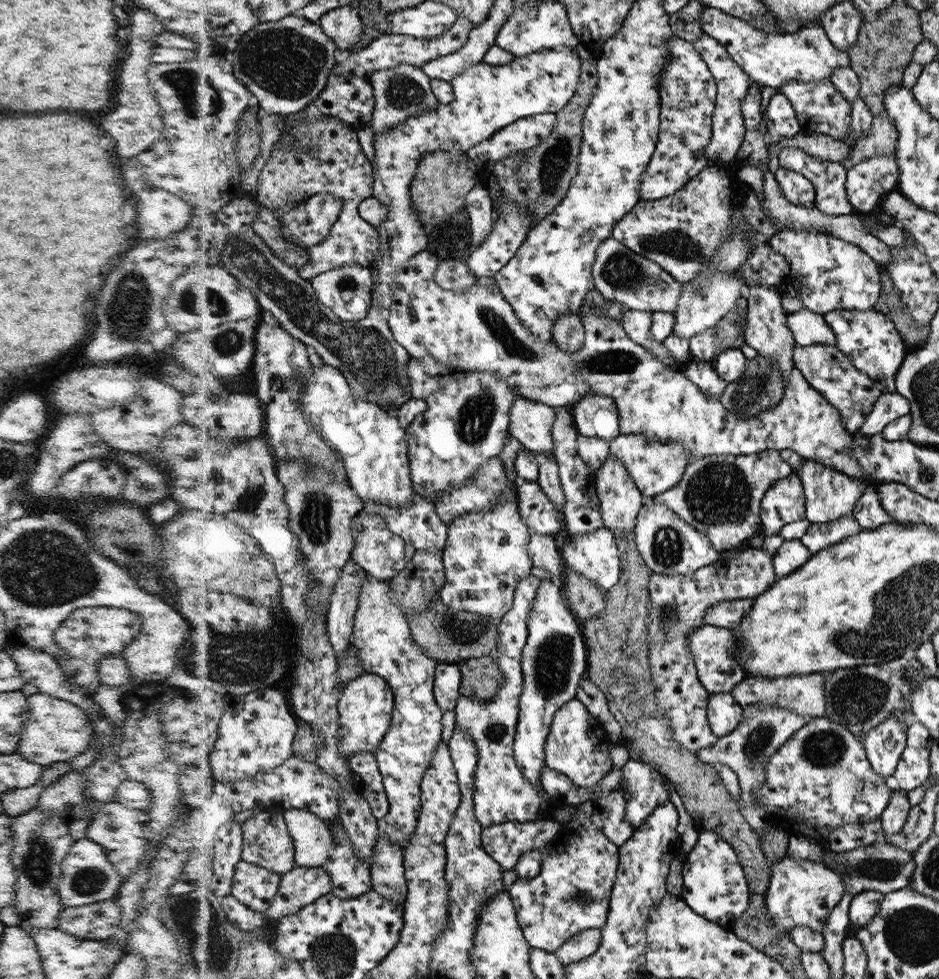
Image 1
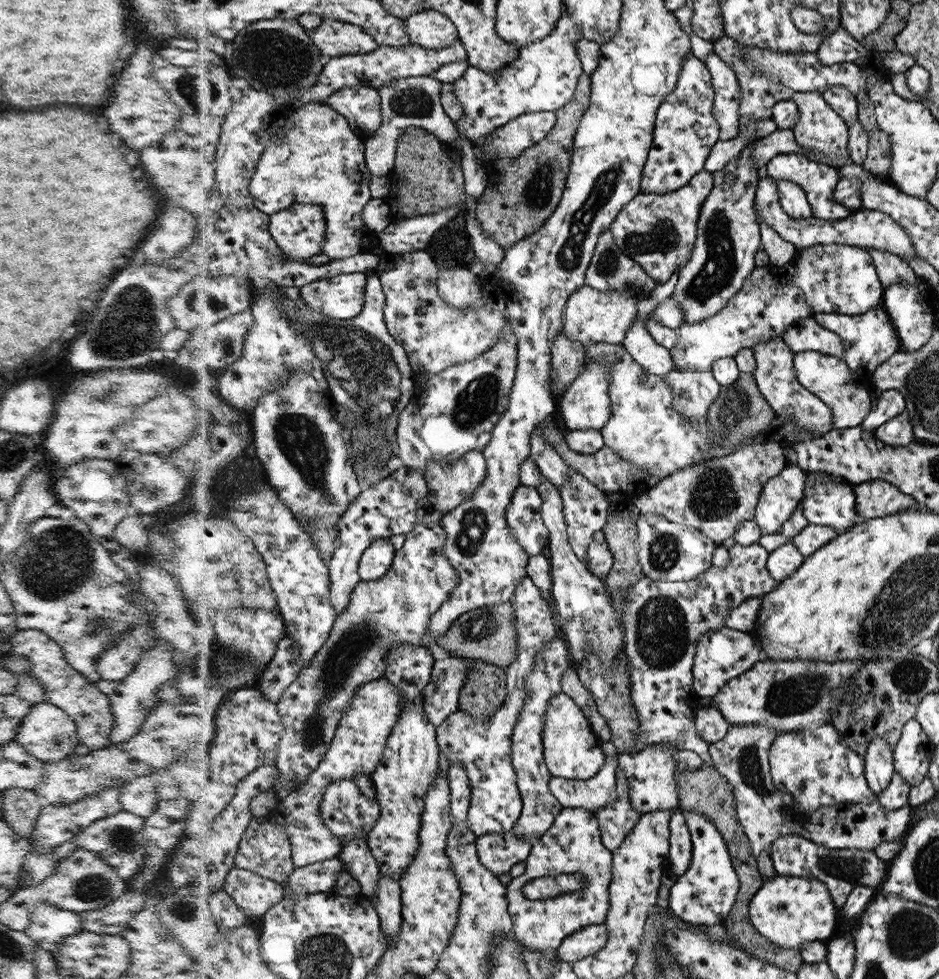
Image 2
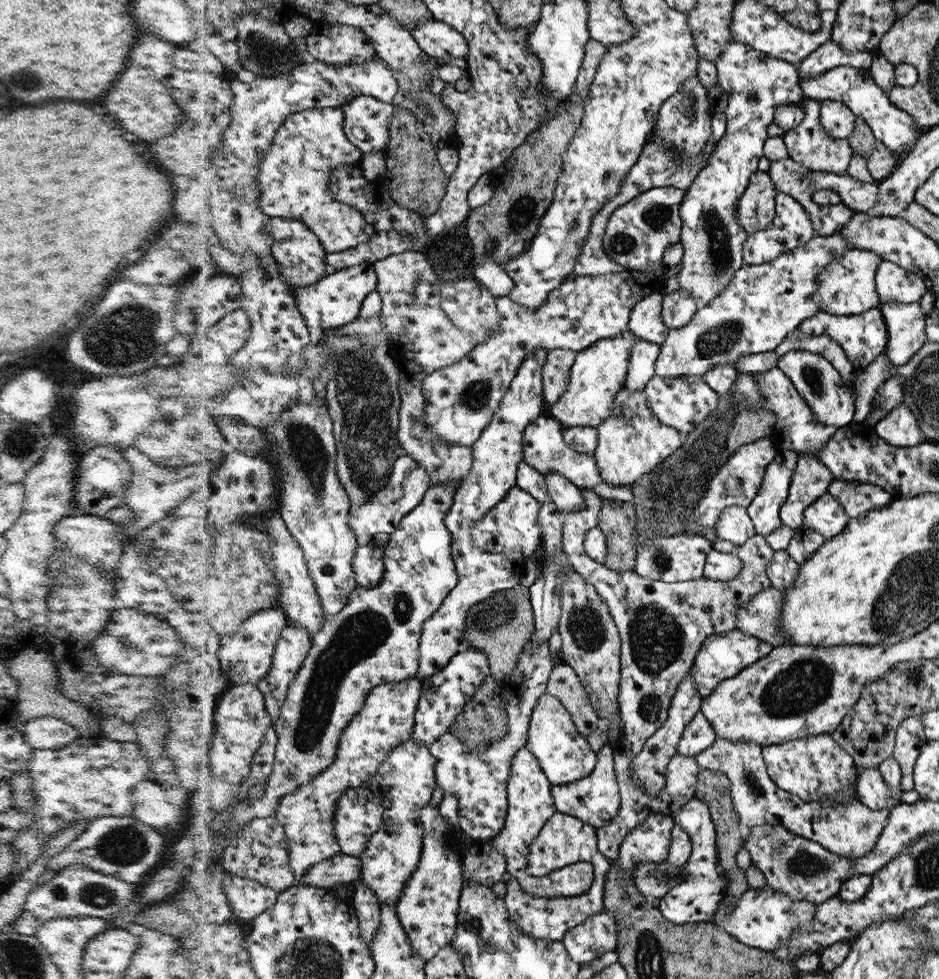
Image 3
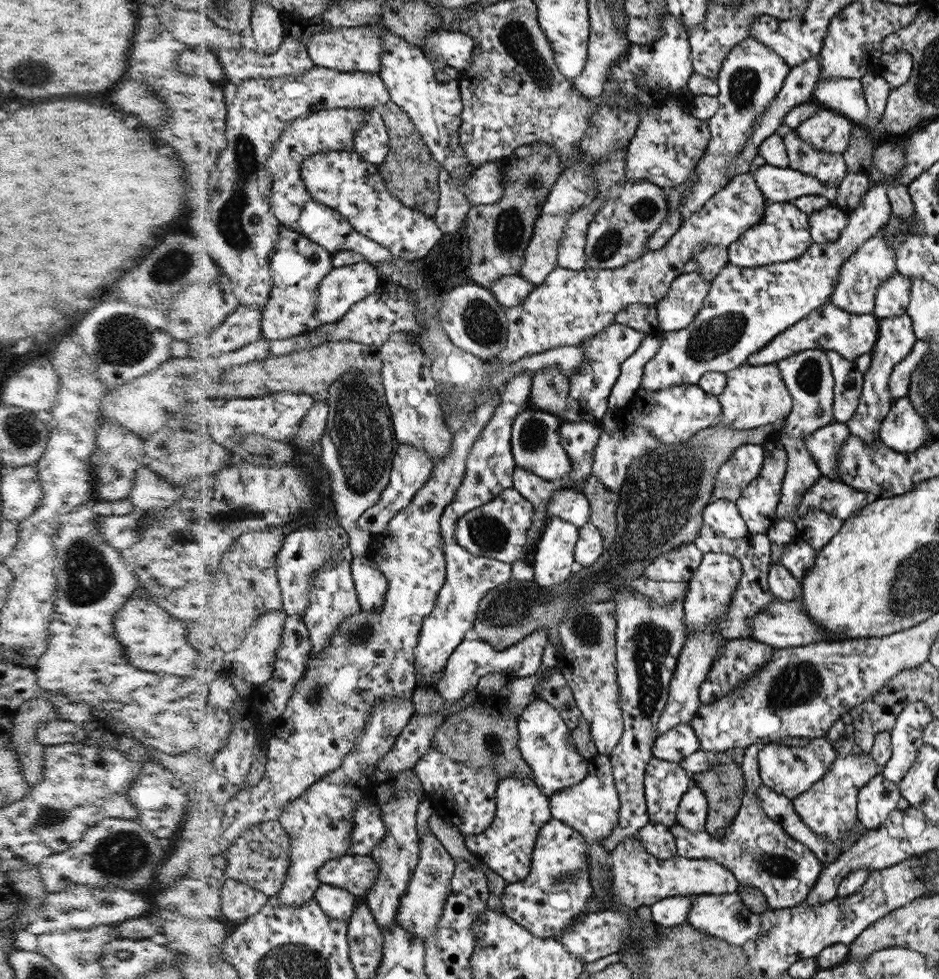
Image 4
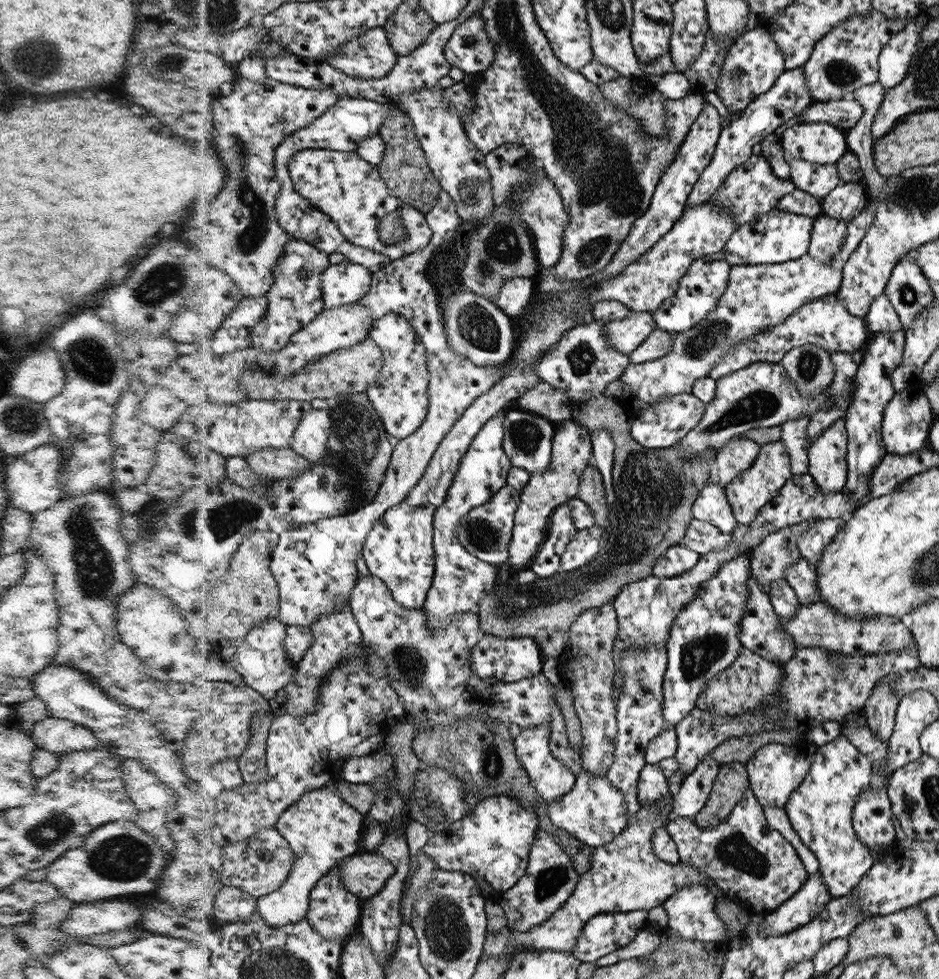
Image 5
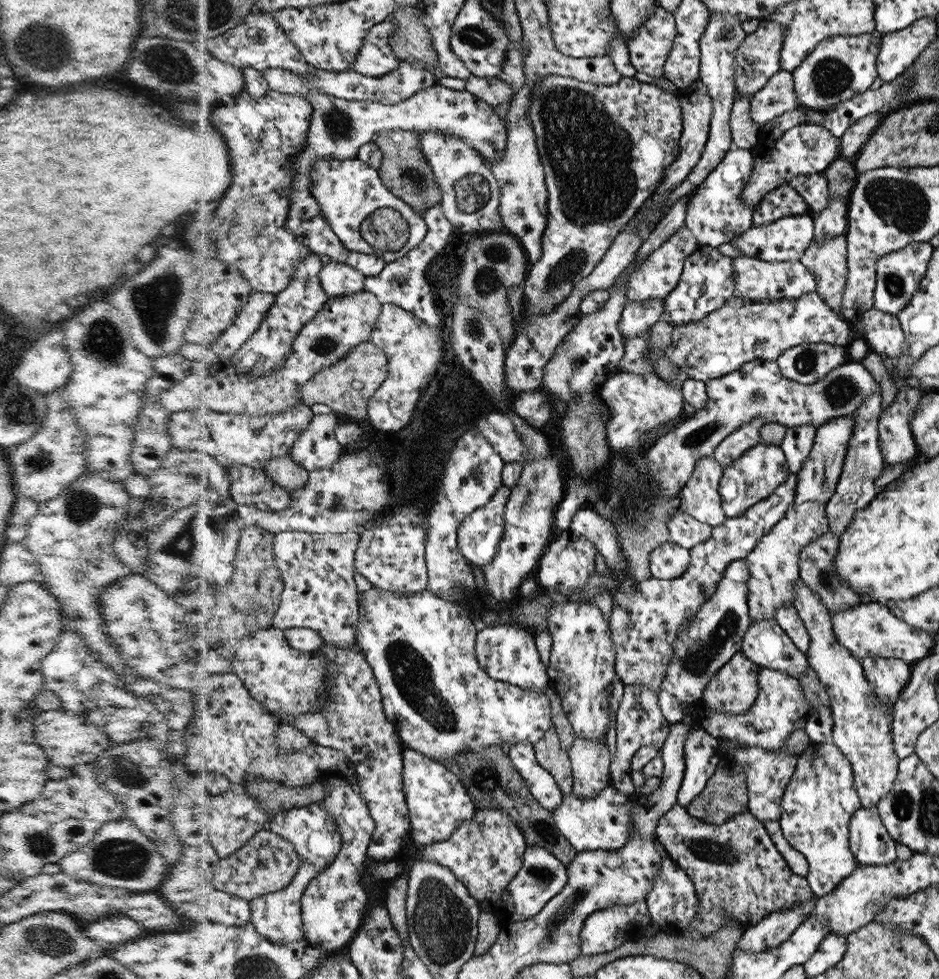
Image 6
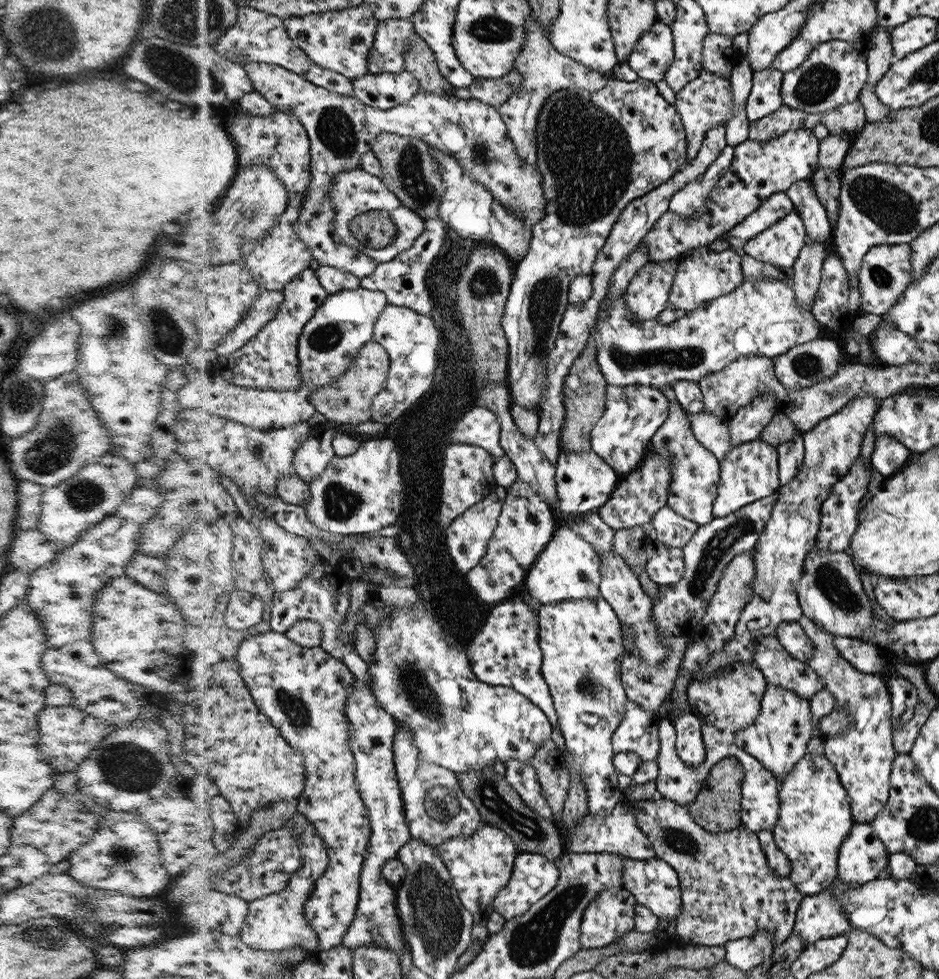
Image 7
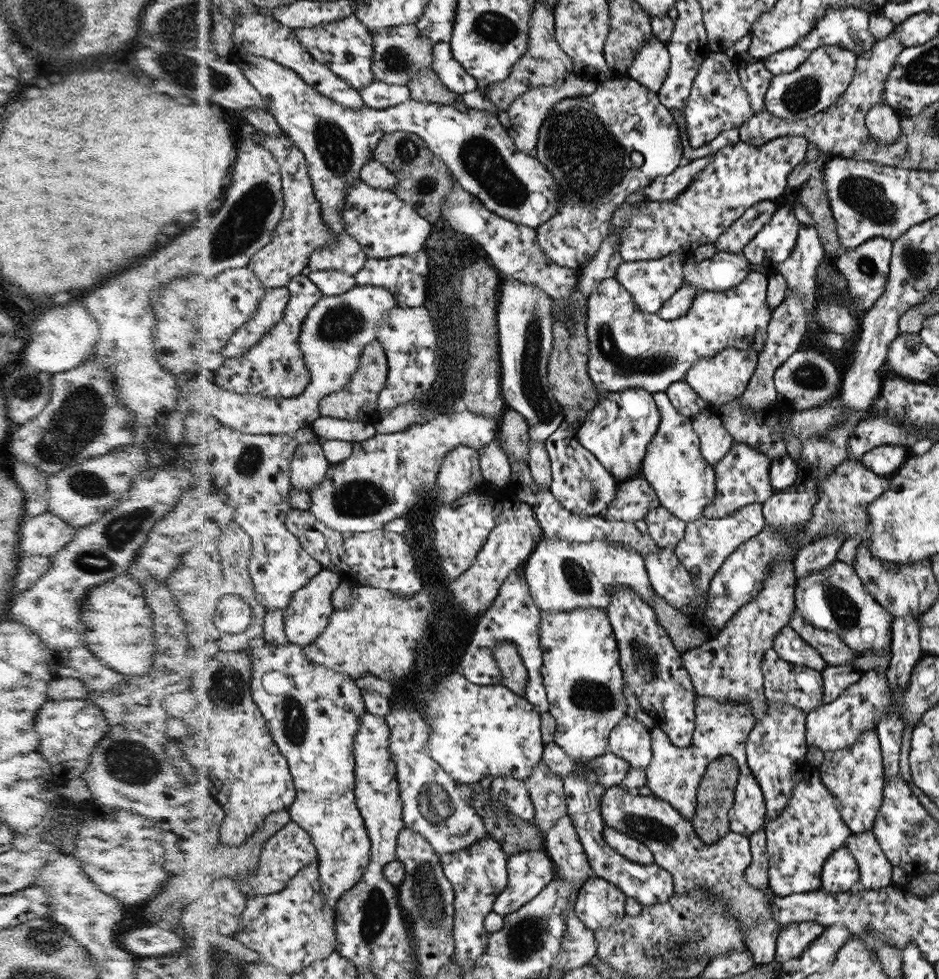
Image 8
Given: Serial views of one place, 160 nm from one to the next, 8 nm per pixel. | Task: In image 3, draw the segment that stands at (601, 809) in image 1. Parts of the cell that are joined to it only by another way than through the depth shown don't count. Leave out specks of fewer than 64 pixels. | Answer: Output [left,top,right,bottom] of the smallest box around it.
[563,488,775,860]

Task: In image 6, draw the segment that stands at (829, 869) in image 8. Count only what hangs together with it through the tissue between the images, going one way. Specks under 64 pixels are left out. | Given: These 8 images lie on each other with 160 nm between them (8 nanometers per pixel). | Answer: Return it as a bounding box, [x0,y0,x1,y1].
[849,807,898,864]

